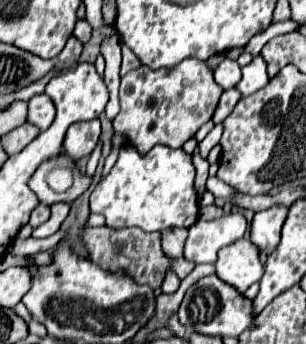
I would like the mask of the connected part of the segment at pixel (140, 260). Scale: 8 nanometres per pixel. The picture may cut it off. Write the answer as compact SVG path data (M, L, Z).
M86 226L84 228L84 242L88 246L90 260L94 264L100 264L106 270L118 270L118 266L122 266L136 282L148 284L152 290L154 288L160 288L160 284L162 284L164 274L166 274L168 268L174 268L174 272L178 274L180 280L184 280L184 276L188 276L192 272L192 268L194 268L194 264L186 262L184 258L170 260L170 258L166 258L162 254L162 248L160 248L160 232L146 234L140 228L114 230L114 228L108 228L108 226L102 226L102 228Z

